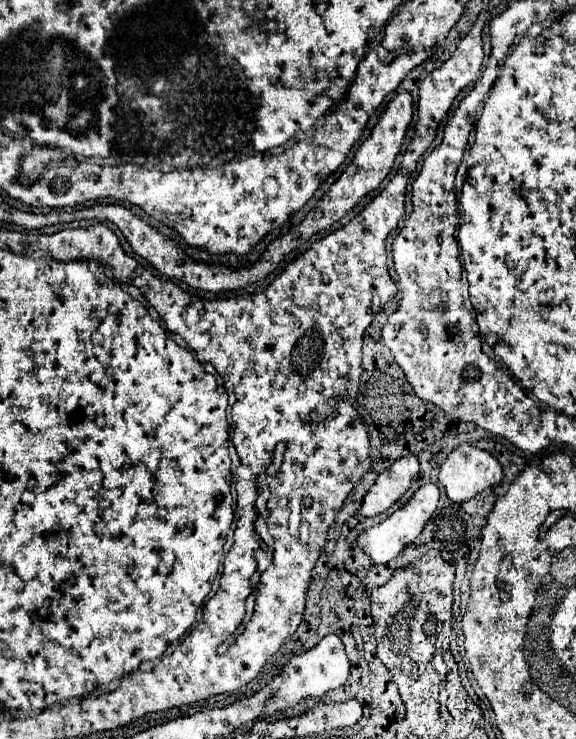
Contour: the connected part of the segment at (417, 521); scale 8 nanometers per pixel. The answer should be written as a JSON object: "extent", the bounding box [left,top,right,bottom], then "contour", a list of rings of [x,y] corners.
{"extent":[358,483,440,563],"contour":[[[426,483],[422,487],[416,489],[416,493],[410,497],[408,503],[404,503],[400,509],[396,509],[388,519],[384,519],[382,523],[366,529],[360,533],[358,537],[358,547],[374,561],[374,563],[388,563],[392,561],[406,545],[410,545],[420,531],[424,529],[426,521],[434,515],[436,507],[438,507],[438,499],[440,499],[440,491],[434,483]]]}

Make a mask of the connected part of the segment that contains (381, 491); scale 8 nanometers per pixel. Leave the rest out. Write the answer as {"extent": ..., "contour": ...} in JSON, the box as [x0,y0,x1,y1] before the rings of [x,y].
{"extent":[360,455,418,517],"contour":[[[406,455],[396,459],[386,471],[382,471],[376,483],[368,489],[362,499],[360,513],[364,517],[374,517],[390,509],[410,487],[410,481],[418,473],[418,459],[416,455]]]}

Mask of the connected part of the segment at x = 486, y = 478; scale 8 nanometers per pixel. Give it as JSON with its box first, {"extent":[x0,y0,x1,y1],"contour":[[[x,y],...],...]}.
{"extent":[438,445,502,503],"contour":[[[460,445],[440,467],[438,481],[454,503],[472,499],[486,487],[502,481],[502,465],[488,453],[474,445]]]}

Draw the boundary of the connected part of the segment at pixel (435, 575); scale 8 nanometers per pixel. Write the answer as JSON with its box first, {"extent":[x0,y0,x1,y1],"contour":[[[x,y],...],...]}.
{"extent":[370,551,454,643],"contour":[[[428,551],[414,563],[396,569],[392,579],[374,589],[370,595],[372,603],[372,619],[374,627],[382,627],[386,619],[394,619],[402,607],[418,607],[418,611],[430,611],[430,615],[438,615],[442,623],[446,623],[446,643],[450,643],[450,615],[452,615],[452,581],[454,581],[454,565],[442,559],[440,551]]]}

